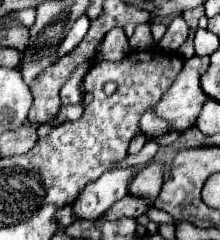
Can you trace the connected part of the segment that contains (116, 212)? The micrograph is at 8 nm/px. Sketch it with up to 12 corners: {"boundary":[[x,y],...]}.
{"boundary":[[126,194],[104,214],[118,220],[122,216],[144,216],[152,202]]}

